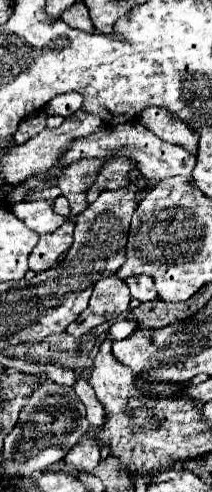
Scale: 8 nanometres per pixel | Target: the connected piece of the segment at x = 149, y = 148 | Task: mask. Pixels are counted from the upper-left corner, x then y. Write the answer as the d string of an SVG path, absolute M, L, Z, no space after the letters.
M130 123L130 125L116 125L116 127L104 127L102 131L88 135L86 139L78 139L78 143L70 143L70 151L62 157L62 163L56 165L66 165L72 161L78 161L82 157L96 157L96 159L112 159L112 157L128 157L136 161L136 165L142 171L142 177L146 177L152 183L170 179L170 177L182 177L186 179L192 187L196 187L196 181L192 179L192 171L196 165L196 157L184 151L178 145L170 145L156 137L150 129L146 129L140 123Z

